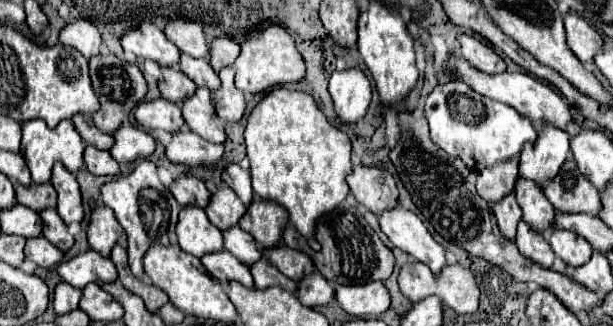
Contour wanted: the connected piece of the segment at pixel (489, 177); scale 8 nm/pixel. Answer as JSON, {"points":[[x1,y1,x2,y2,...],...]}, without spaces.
{"points":[[508,159,492,169,484,169,478,173,476,189,482,199,486,199,490,205,502,201,502,197,510,195,514,191,514,183,518,181,518,161]]}

